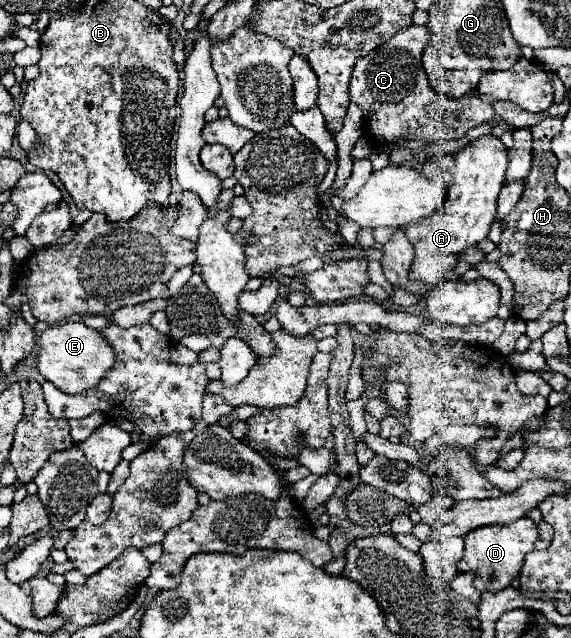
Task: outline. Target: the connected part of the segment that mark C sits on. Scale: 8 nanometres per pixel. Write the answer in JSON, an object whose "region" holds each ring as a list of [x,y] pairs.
{"region":[[[410,25],[356,61],[350,79],[350,99],[362,109],[364,135],[370,139],[384,143],[384,139],[400,139],[400,135],[420,135],[420,139],[448,141],[460,139],[470,129],[494,119],[492,103],[484,103],[475,90],[462,99],[448,99],[432,91],[420,61],[428,39],[428,27]]]}

